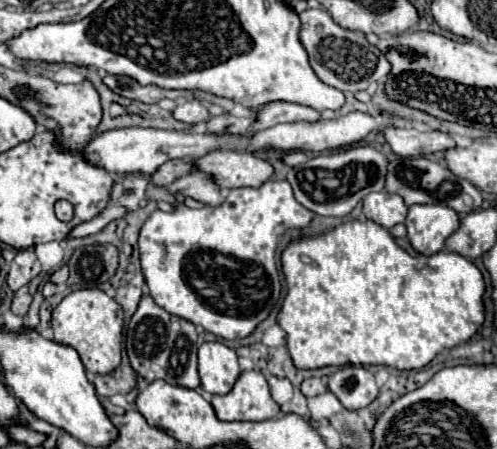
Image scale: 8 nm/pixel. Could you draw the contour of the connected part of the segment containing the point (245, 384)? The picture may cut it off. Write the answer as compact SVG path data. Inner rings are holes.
M243 371L227 395L213 395L211 405L221 421L263 421L279 415L261 371Z

